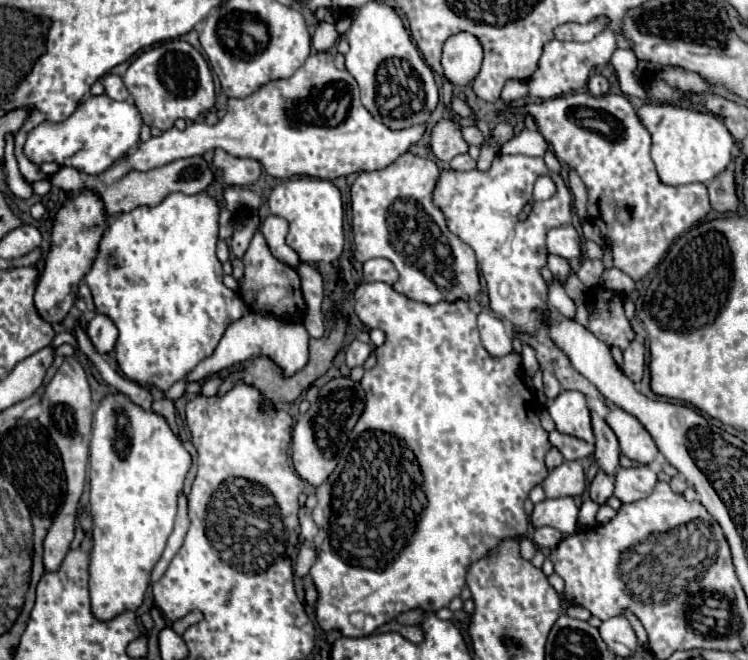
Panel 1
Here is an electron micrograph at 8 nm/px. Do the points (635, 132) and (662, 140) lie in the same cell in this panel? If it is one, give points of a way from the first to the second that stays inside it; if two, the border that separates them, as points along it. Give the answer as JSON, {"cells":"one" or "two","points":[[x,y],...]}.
{"cells":"two","points":[[635,102],[641,122],[649,129],[652,136],[650,155],[655,163],[661,182],[669,186],[692,183],[707,185]]}

